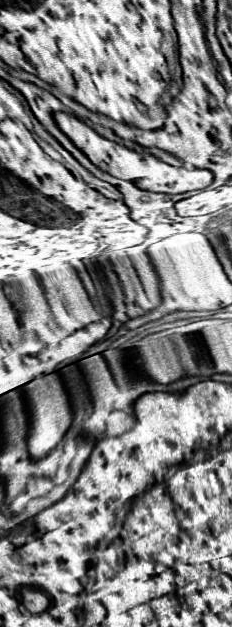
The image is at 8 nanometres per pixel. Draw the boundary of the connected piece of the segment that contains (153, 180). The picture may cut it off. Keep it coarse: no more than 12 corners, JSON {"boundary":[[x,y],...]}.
{"boundary":[[73,115],[59,129],[113,177],[155,193],[213,183],[211,171],[171,167],[97,135]]}

